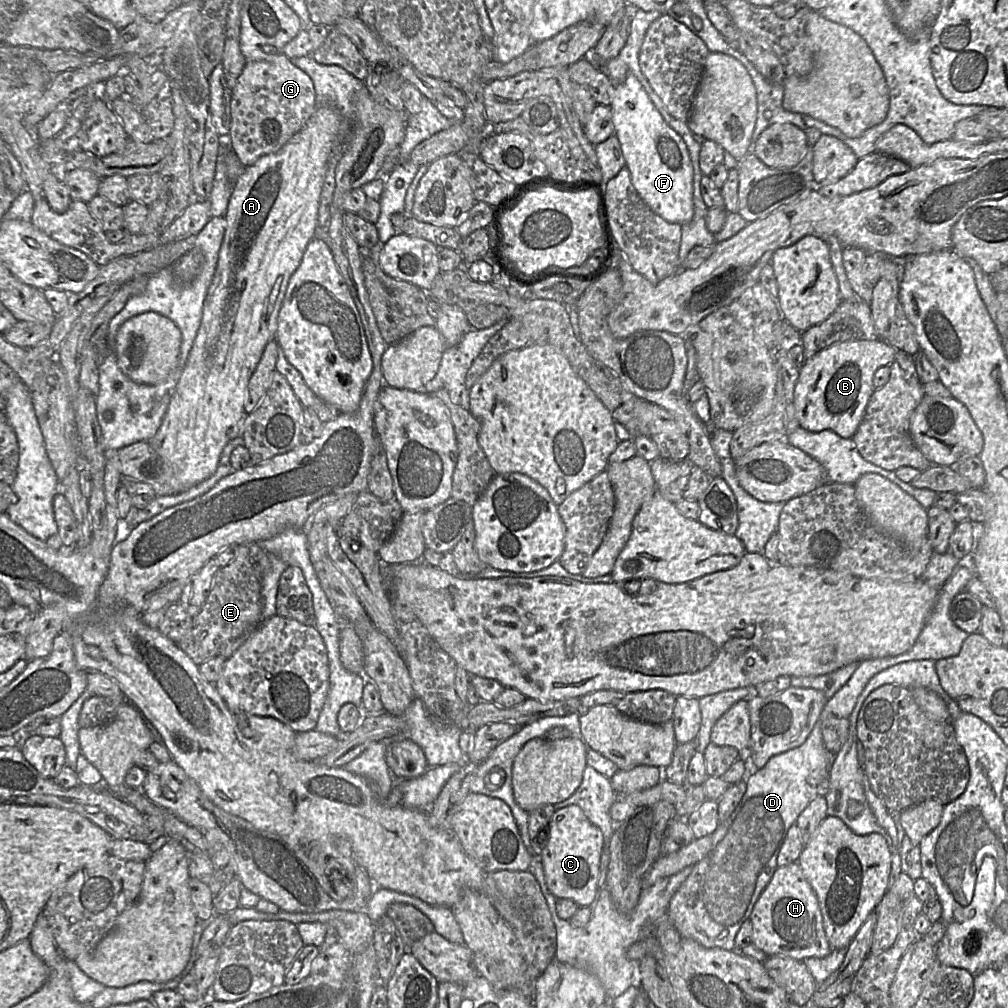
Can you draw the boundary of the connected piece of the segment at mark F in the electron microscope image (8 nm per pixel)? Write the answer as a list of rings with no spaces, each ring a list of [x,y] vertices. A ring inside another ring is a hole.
[[[629,74],[626,79],[620,83],[615,84],[615,96],[610,103],[610,107],[612,110],[612,121],[614,124],[614,134],[617,136],[621,150],[625,159],[626,167],[630,171],[631,175],[631,182],[635,187],[636,191],[638,192],[639,196],[645,202],[645,204],[656,214],[662,217],[664,220],[670,223],[677,223],[677,224],[685,224],[691,221],[694,215],[694,205],[693,205],[693,167],[690,161],[689,153],[687,150],[687,146],[682,139],[682,137],[673,129],[671,128],[667,122],[664,120],[661,113],[653,104],[652,100],[650,99],[649,95],[647,94],[646,90],[642,86],[641,82],[632,74]]]

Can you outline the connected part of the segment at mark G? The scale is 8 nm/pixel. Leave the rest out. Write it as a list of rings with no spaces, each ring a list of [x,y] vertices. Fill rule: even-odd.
[[[284,53],[247,62],[233,89],[230,148],[246,167],[264,155],[279,151],[307,123],[317,108],[311,78]]]

